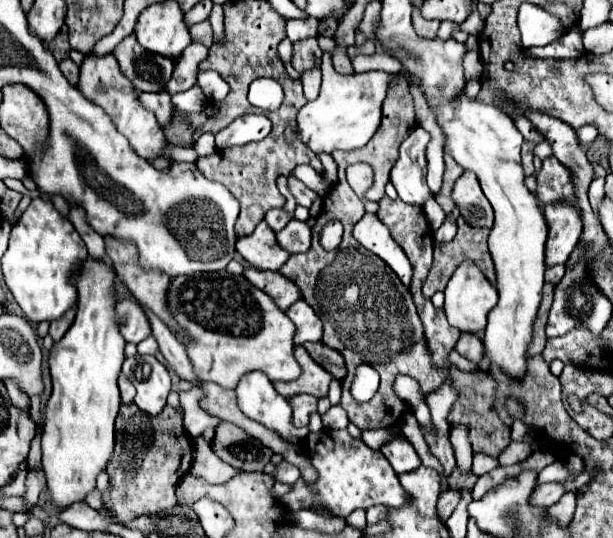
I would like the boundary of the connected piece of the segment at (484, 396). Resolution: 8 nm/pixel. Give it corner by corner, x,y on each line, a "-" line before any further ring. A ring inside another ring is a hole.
455,366
451,368
453,370
453,378
457,378
457,386
461,386
461,402
457,402
457,406
453,406
453,414
449,416
449,422
455,424
455,422
465,422
469,424
469,440
471,440
471,446
473,446
473,452
481,450
489,456
499,456
501,450
511,442
509,440
509,428
497,418
495,410
493,410
493,398
495,398
495,380
489,376
489,374
467,374
467,372
461,372
457,370

